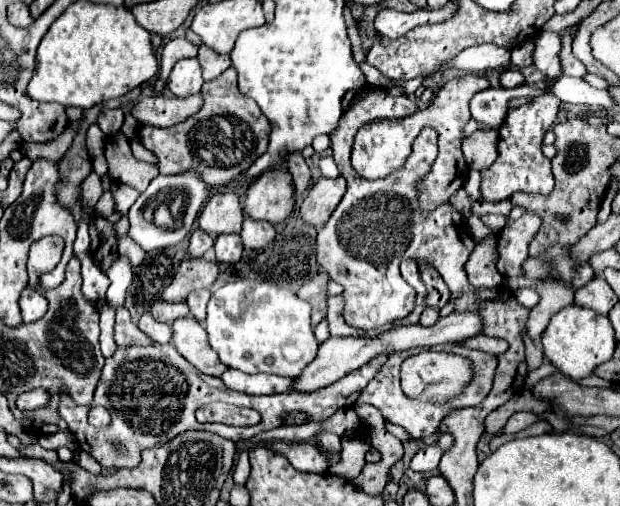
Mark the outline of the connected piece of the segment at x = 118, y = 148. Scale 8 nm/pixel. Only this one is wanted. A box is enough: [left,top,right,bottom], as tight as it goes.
[105,134,159,192]

